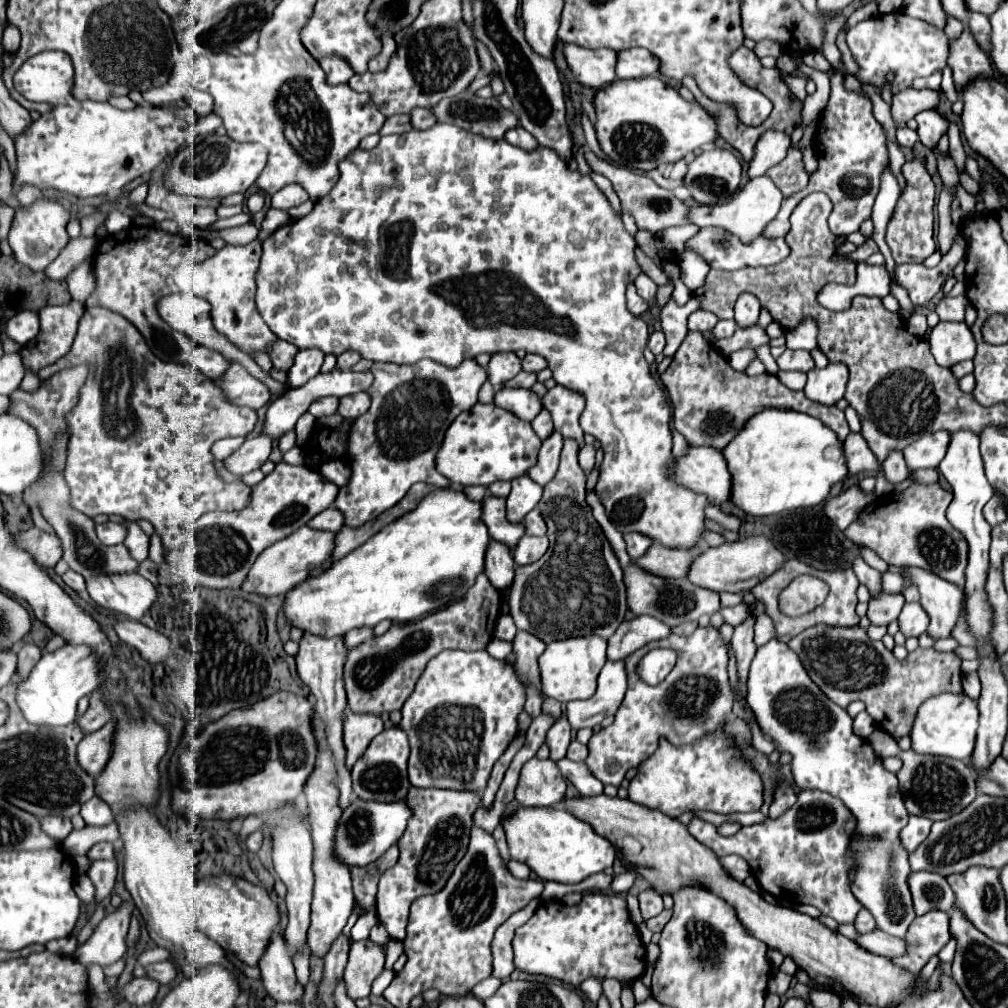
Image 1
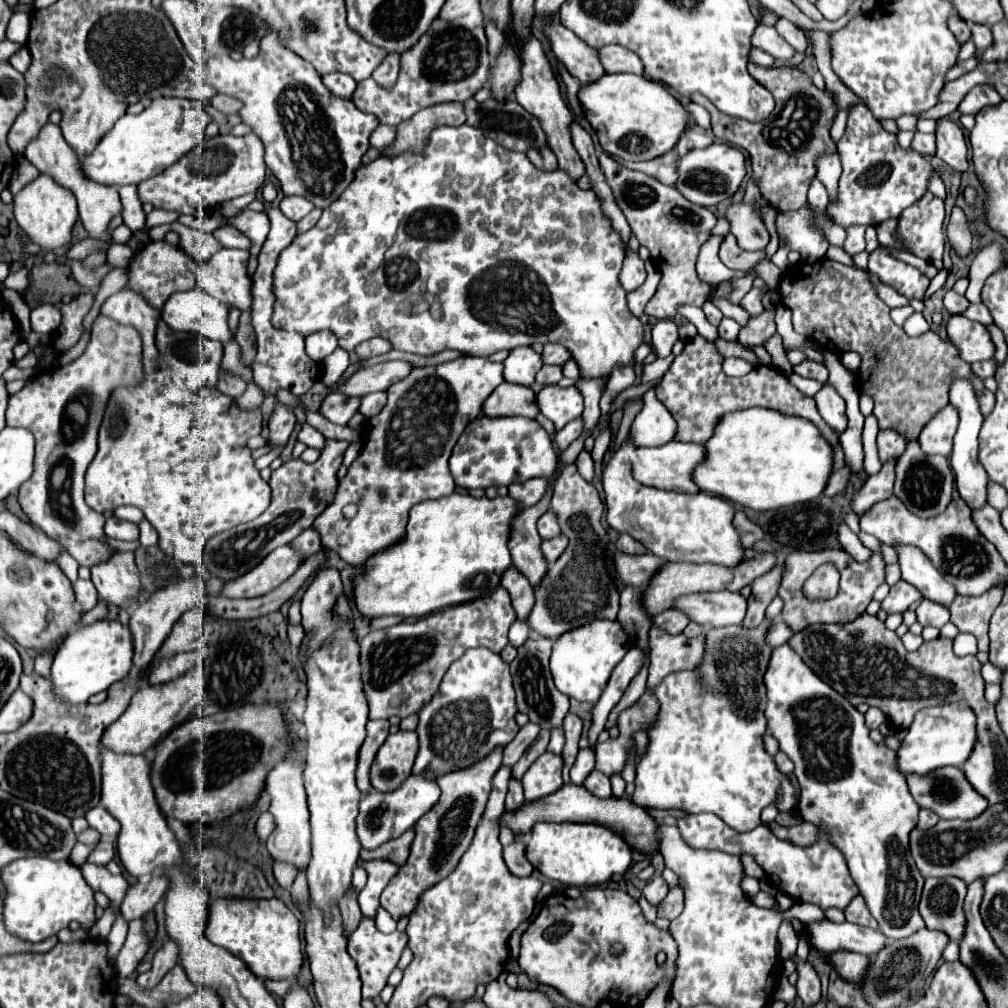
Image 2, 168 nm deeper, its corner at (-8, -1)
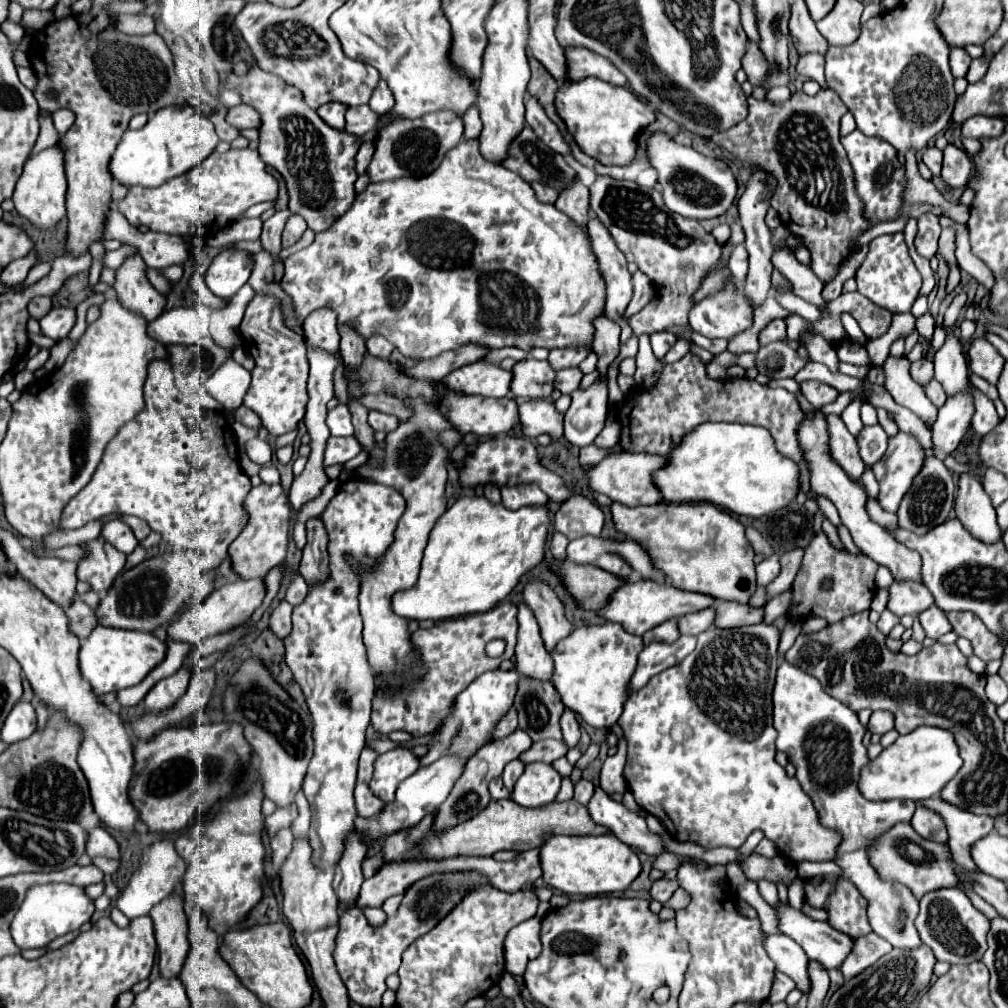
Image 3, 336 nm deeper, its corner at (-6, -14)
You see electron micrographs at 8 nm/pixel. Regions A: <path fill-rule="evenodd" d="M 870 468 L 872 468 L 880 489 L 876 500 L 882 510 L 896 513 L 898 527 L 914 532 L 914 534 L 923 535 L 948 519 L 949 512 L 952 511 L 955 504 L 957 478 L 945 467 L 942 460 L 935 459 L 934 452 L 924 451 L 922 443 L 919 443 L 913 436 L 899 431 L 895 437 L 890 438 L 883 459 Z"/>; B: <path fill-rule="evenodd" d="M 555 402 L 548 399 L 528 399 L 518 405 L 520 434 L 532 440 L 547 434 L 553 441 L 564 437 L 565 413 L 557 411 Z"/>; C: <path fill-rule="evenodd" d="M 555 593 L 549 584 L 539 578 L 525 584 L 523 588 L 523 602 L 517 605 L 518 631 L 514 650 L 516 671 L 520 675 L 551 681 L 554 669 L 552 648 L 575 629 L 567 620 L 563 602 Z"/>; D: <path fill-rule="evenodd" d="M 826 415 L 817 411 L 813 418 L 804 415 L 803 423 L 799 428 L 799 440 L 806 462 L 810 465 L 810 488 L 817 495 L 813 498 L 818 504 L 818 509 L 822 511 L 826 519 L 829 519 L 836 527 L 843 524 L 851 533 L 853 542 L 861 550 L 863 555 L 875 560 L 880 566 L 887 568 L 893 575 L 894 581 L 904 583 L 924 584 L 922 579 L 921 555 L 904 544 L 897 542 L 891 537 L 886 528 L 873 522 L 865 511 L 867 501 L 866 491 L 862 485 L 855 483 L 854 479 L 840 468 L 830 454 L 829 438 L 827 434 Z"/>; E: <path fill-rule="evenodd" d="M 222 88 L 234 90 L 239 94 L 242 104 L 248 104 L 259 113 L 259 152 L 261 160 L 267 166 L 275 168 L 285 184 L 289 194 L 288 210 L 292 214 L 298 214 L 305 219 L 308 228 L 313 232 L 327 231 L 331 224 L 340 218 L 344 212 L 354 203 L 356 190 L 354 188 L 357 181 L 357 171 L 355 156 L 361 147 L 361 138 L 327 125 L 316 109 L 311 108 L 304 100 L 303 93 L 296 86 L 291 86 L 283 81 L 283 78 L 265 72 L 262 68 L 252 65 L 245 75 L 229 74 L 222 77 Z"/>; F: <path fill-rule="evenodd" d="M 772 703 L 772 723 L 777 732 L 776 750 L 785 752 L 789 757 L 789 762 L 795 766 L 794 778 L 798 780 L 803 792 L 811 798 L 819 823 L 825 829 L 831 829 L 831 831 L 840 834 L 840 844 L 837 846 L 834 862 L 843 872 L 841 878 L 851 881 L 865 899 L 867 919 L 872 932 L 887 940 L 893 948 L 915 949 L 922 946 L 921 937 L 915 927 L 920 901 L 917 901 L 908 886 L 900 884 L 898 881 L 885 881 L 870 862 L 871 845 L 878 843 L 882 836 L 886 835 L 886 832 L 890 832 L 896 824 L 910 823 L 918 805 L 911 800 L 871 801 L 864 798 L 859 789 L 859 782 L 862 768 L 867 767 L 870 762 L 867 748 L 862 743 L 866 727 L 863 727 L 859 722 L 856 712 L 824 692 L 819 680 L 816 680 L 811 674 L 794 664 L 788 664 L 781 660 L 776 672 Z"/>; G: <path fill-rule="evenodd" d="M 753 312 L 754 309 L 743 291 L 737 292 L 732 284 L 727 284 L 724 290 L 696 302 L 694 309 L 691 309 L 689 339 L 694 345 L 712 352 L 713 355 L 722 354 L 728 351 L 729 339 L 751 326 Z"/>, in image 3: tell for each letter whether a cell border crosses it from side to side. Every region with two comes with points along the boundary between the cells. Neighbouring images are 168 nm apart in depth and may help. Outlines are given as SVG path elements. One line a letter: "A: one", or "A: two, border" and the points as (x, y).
A: two, border (925, 451), (922, 464), (900, 499), (896, 512)
B: one
C: two, border (524, 600), (524, 603), (530, 609), (538, 624), (540, 637), (550, 653)
D: two, border (817, 494), (825, 496), (836, 507), (837, 514), (843, 523)
E: one
F: one
G: two, border (691, 331), (696, 331), (709, 338), (723, 337), (727, 341)

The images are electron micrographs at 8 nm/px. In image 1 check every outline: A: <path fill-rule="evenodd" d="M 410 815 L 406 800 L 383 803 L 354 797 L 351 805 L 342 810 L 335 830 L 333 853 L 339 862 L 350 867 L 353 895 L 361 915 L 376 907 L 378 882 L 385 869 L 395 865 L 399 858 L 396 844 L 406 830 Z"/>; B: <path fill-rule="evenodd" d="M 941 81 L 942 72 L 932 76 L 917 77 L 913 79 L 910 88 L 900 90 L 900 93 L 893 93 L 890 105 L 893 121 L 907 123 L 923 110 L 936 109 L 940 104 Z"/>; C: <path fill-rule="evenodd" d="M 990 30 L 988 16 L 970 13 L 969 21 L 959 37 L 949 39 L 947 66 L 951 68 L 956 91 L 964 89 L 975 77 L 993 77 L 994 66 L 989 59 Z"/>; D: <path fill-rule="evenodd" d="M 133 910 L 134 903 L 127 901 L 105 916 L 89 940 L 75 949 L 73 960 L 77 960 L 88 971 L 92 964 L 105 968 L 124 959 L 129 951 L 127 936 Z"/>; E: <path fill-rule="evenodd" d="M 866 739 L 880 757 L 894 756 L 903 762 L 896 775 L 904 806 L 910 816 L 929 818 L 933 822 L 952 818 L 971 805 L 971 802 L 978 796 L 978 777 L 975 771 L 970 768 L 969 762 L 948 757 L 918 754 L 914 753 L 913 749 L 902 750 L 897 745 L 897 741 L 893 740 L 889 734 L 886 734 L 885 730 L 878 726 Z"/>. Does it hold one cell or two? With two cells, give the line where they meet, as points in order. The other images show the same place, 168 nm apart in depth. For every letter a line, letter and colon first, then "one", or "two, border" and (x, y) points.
A: two, border (395, 845), (371, 863), (350, 869)
B: two, border (911, 87), (929, 88), (939, 91)
C: two, border (965, 27), (976, 40), (987, 53)
D: one
E: one

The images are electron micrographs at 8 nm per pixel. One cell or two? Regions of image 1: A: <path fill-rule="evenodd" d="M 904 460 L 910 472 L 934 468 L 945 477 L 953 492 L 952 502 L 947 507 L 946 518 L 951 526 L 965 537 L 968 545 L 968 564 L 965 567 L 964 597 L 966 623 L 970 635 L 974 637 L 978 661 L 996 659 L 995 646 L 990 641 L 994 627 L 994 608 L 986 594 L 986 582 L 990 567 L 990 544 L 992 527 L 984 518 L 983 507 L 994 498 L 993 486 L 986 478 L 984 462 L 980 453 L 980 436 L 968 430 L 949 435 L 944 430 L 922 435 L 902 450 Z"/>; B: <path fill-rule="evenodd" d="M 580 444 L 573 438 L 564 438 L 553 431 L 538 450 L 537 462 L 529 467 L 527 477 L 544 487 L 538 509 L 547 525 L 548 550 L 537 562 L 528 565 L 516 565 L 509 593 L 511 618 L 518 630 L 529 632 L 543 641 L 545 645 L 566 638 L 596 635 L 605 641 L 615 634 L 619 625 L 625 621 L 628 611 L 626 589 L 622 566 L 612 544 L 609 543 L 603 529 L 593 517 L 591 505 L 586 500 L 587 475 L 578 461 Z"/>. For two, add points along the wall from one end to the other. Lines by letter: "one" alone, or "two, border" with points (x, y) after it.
A: two, border (951, 435), (944, 456), (936, 468)
B: two, border (564, 438), (556, 472), (544, 487)

